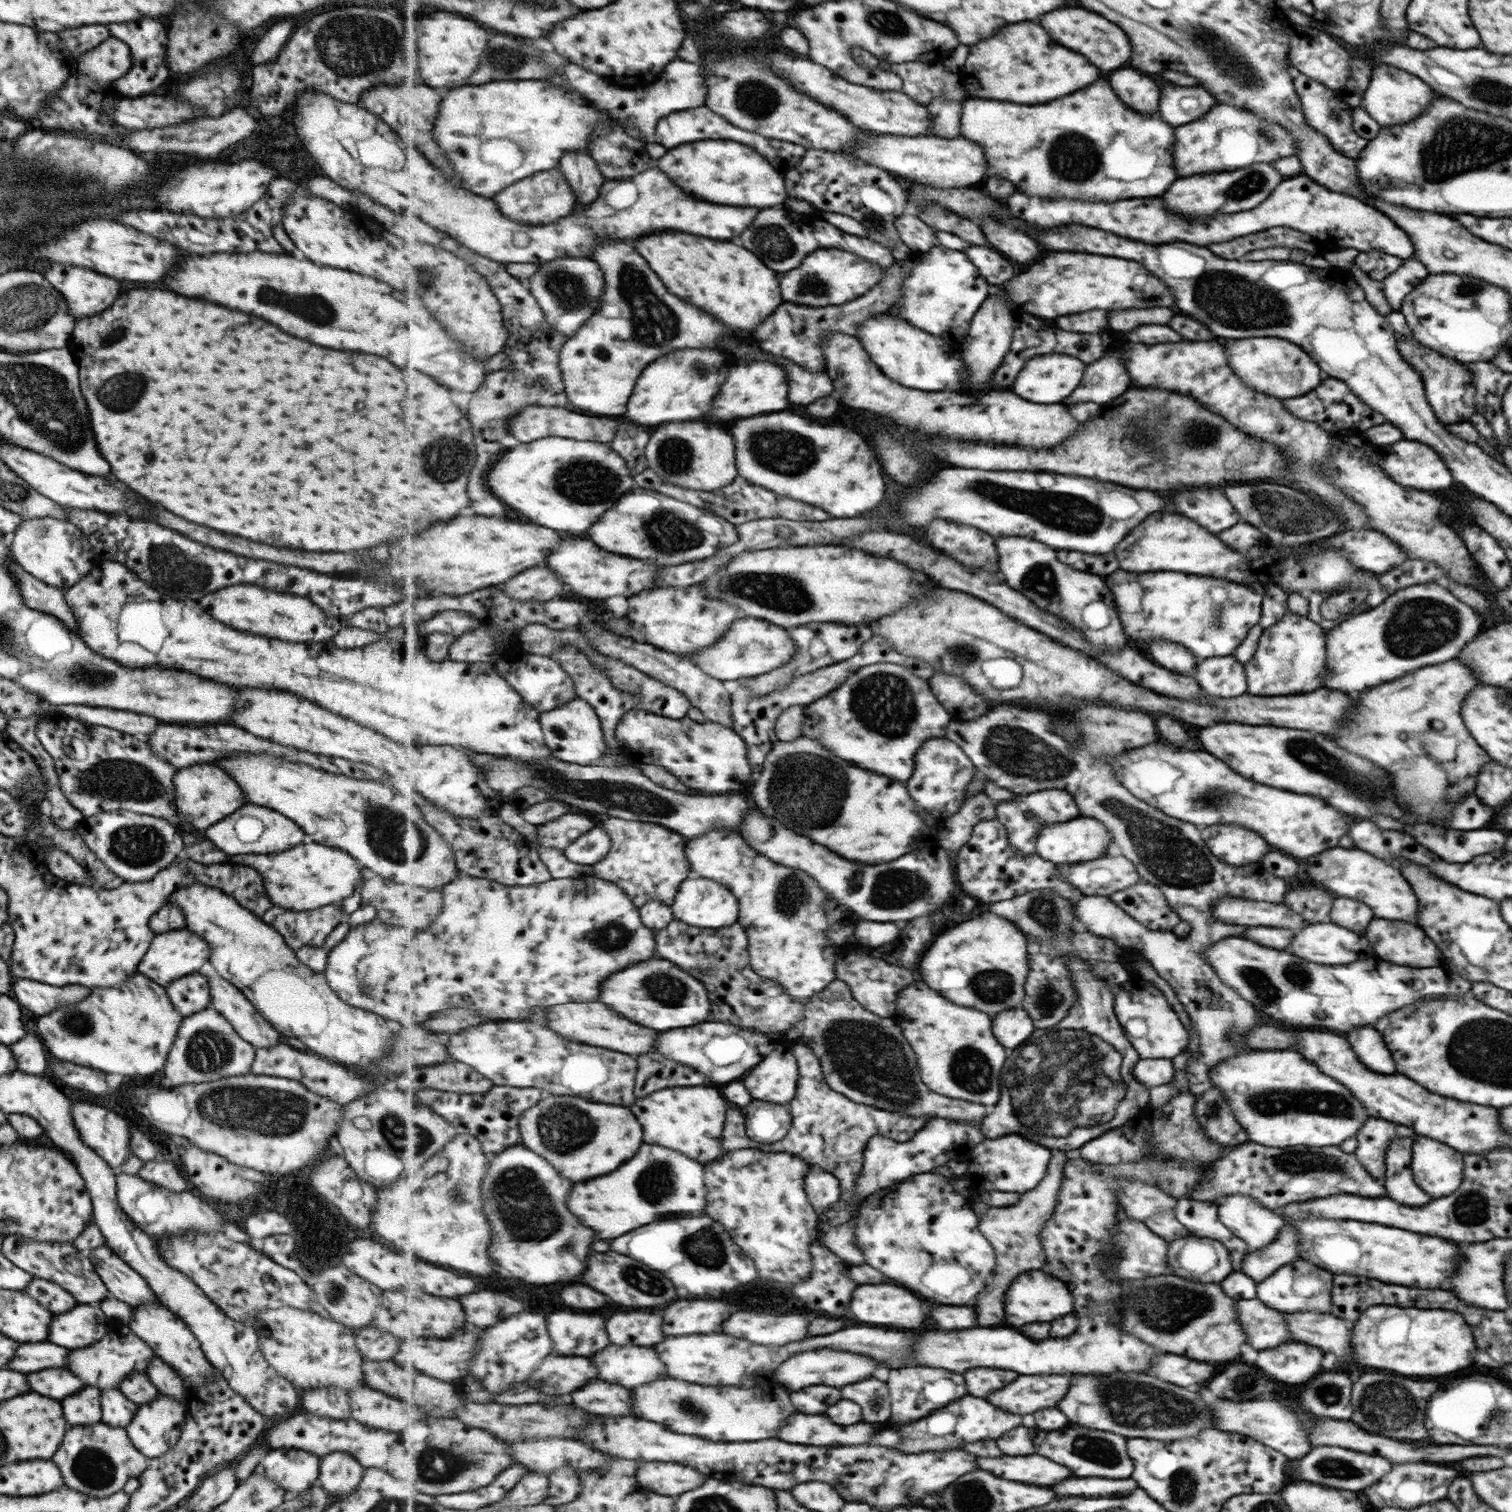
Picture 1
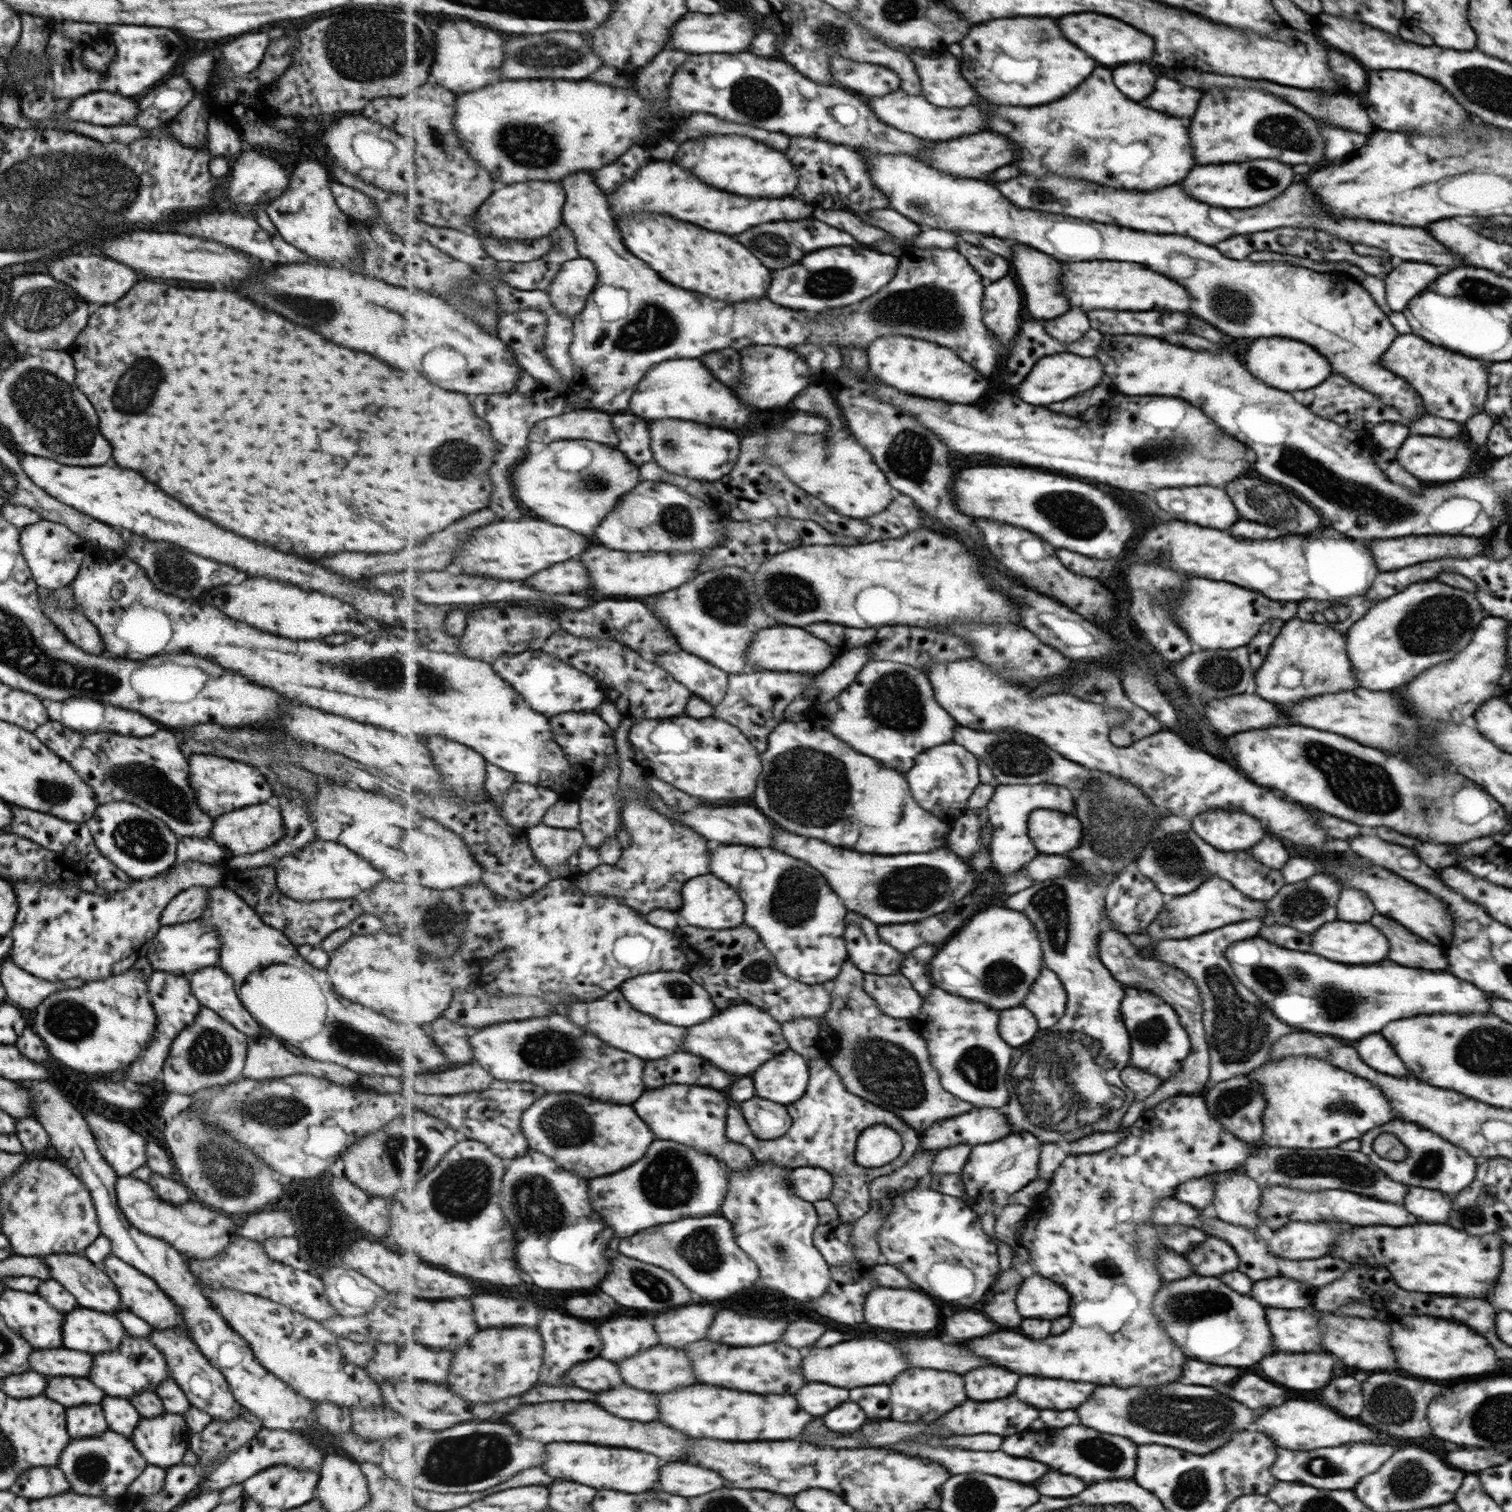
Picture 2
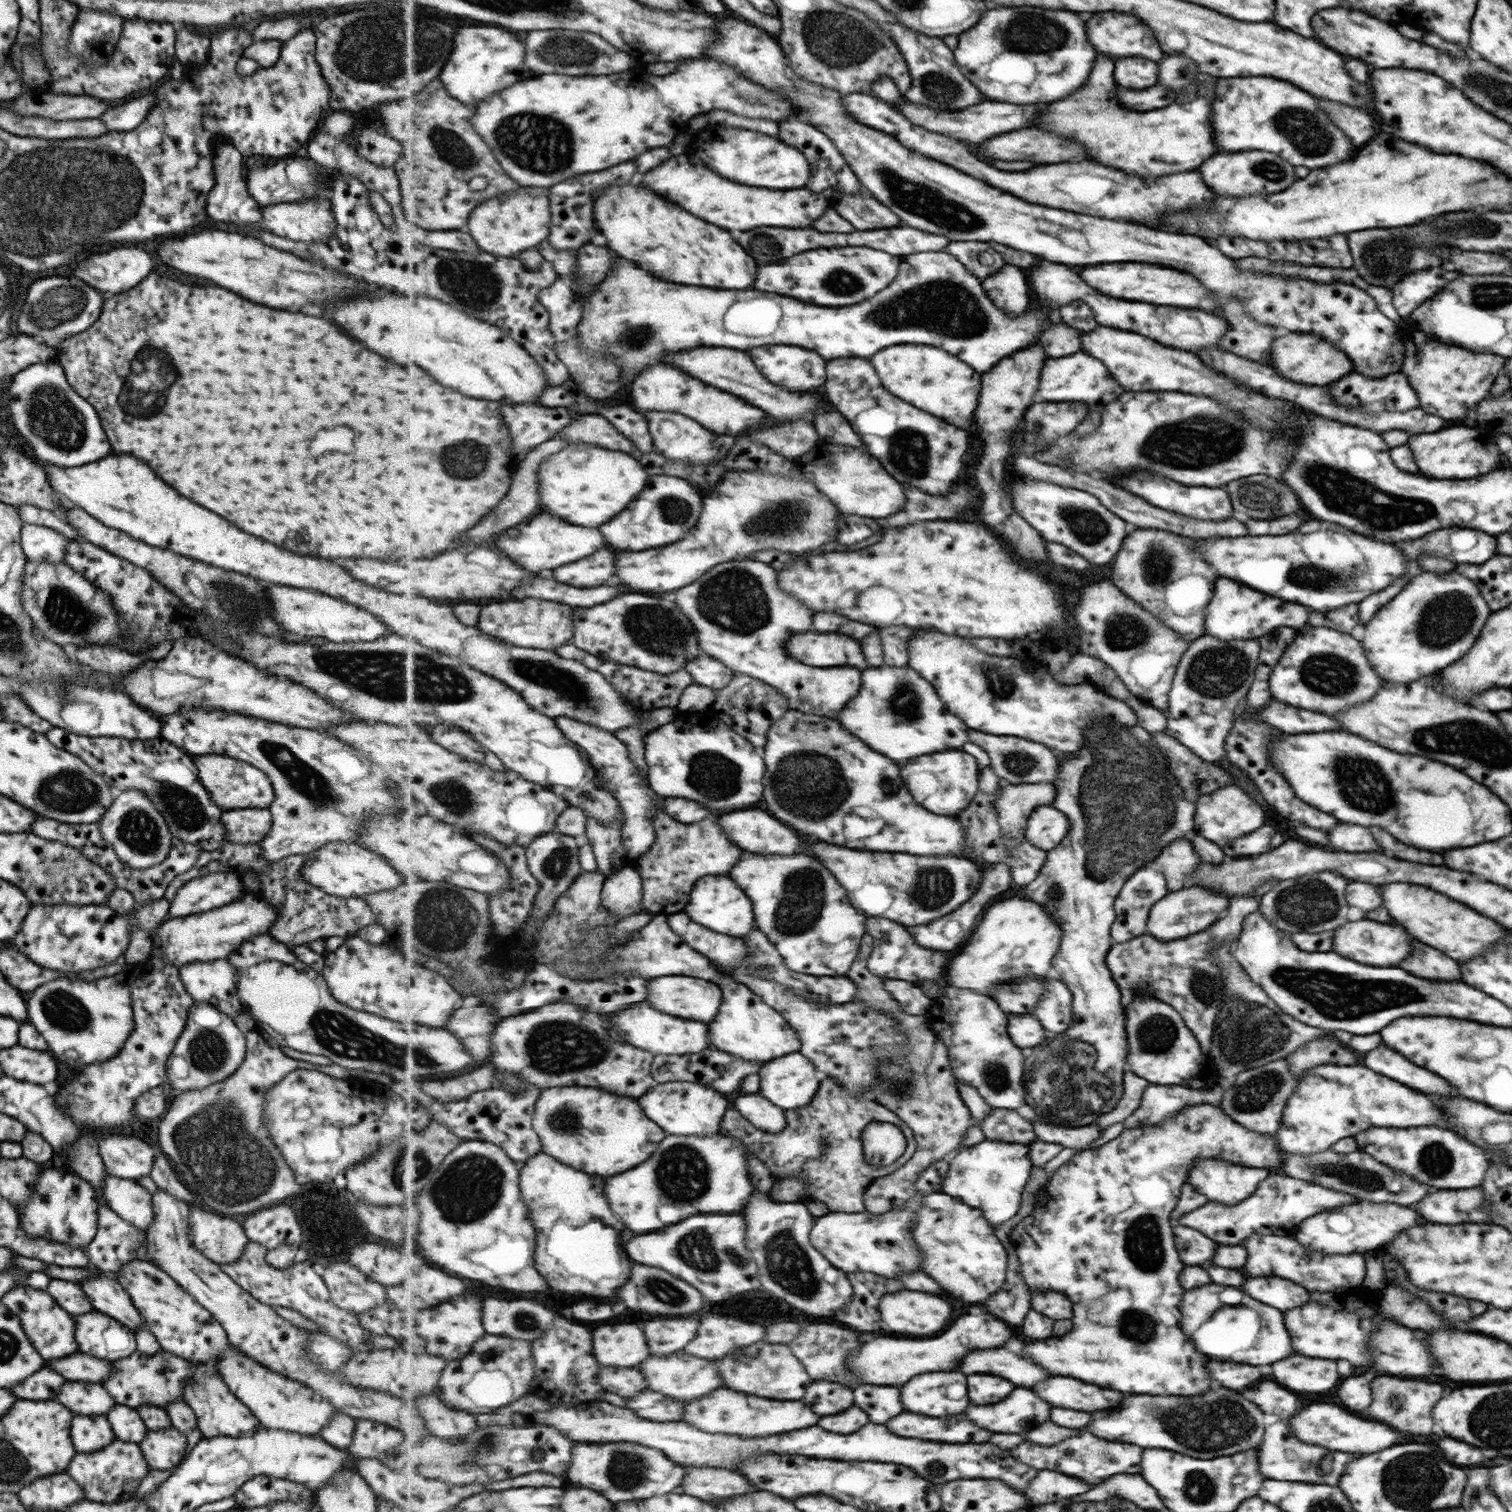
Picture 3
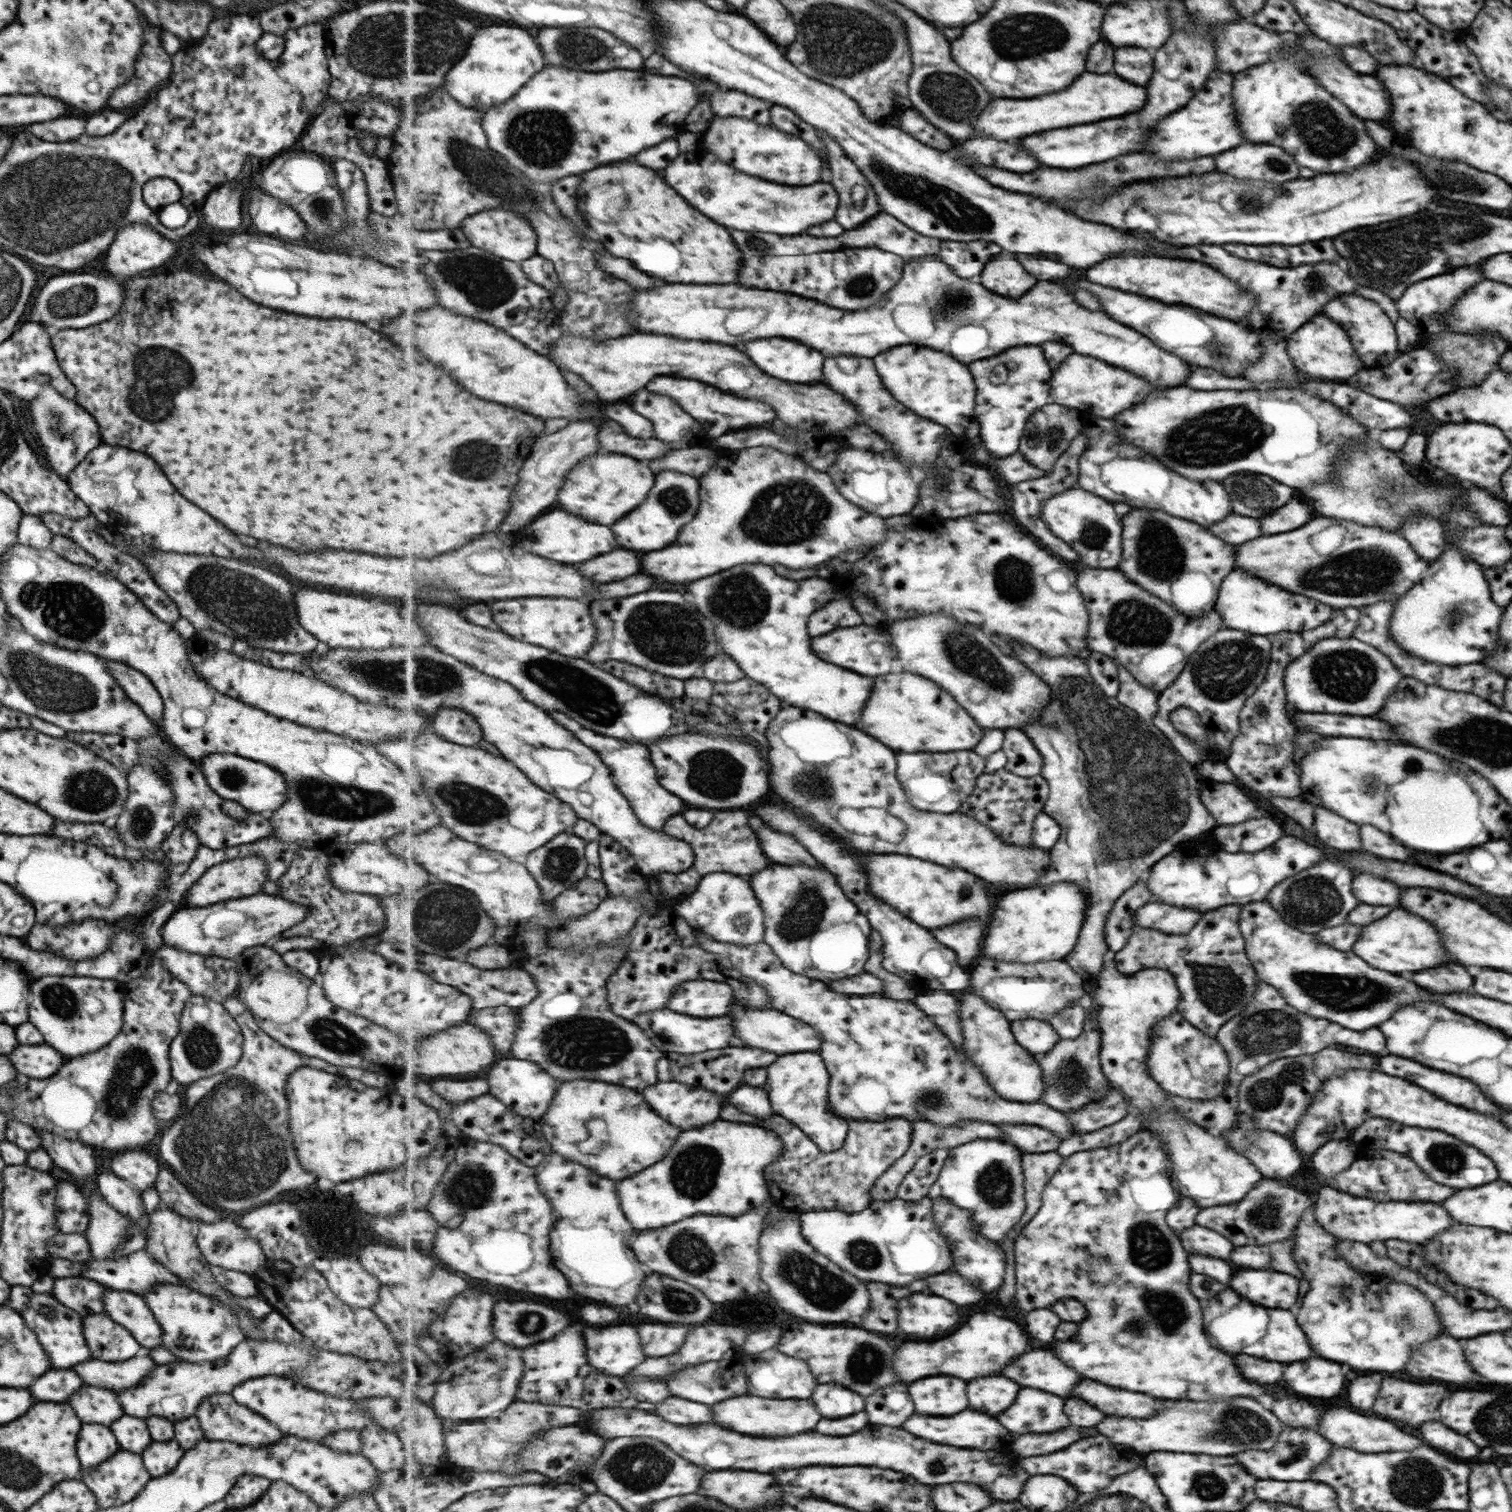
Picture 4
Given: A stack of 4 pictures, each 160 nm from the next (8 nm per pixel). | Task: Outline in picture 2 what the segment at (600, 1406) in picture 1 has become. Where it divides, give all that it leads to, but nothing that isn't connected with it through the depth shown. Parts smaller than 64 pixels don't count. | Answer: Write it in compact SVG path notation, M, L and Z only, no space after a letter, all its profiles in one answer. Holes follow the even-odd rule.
M623 1383L619 1388L599 1392L593 1398L601 1408L609 1408L615 1416L641 1422L659 1421L661 1401L656 1393L645 1392Z

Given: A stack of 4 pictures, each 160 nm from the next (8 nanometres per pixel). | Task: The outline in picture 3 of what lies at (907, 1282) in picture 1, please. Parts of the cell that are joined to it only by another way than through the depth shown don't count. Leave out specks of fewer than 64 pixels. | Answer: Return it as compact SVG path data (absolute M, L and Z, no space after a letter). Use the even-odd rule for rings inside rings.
M924 1194L921 1202L920 1211L916 1212L915 1223L912 1224L912 1234L915 1234L917 1245L924 1252L920 1270L935 1278L951 1296L963 1302L987 1300L1006 1282L1008 1271L1008 1251L996 1235L995 1227L984 1217L982 1210L973 1208L950 1194Z

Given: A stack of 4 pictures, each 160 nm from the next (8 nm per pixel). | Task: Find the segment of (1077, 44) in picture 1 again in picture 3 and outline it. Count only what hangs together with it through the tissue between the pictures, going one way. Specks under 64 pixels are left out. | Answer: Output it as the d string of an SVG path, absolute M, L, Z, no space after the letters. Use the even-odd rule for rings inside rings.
M1117 12L1093 14L1089 20L1089 36L1093 36L1093 50L1113 58L1139 56L1147 60L1161 60L1163 52L1151 34L1152 29L1133 16Z

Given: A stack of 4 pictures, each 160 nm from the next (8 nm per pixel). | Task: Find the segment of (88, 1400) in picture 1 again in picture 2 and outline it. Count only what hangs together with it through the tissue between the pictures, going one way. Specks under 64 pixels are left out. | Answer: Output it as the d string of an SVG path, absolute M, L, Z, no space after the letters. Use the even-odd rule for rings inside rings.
M81 1404L65 1410L65 1428L71 1438L88 1439L107 1430L99 1404Z

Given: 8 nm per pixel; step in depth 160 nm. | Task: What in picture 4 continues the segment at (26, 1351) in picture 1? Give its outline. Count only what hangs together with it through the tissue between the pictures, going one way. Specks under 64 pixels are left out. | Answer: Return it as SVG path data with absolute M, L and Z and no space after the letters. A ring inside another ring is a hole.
M146 1354L128 1358L121 1362L99 1362L99 1360L85 1360L75 1364L71 1370L81 1378L81 1382L91 1386L101 1386L107 1390L123 1390L135 1386L155 1364Z

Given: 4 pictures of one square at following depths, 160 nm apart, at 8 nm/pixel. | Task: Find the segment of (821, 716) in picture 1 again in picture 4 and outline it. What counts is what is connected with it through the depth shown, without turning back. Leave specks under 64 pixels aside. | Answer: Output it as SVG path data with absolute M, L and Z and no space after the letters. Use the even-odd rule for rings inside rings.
M893 672L874 678L876 690L864 706L862 728L895 752L973 751L984 738L984 729L961 708L953 694L928 678L903 672Z

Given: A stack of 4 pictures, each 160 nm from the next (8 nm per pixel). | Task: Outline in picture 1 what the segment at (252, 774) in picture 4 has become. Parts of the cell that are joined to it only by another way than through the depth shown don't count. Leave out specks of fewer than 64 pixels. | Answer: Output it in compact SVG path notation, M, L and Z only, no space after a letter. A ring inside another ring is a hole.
M200 763L197 766L177 769L176 774L172 776L172 785L176 814L182 822L188 824L186 829L196 833L203 832L244 804L244 796L236 782L215 766Z

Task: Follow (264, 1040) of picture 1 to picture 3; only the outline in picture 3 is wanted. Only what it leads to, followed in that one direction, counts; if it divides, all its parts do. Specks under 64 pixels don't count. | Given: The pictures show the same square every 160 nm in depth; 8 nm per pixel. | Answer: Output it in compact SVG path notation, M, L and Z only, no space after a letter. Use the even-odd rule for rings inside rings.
M226 959L183 964L178 977L193 1001L210 1004L231 1019L244 1011L236 993L236 972Z

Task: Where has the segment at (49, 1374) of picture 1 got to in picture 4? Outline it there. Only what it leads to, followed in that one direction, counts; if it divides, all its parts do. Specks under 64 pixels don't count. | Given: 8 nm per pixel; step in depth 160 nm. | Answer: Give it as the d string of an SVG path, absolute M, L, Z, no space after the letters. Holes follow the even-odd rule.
M81 1386L67 1398L67 1404L73 1408L75 1416L83 1424L105 1424L109 1426L124 1412L113 1392L97 1388L97 1386Z

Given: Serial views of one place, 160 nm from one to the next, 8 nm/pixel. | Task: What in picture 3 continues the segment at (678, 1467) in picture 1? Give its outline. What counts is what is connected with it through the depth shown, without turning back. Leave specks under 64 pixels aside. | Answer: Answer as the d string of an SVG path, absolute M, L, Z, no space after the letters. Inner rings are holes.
M689 1468L683 1493L701 1497L701 1500L725 1500L747 1494L751 1484L739 1474L723 1468Z

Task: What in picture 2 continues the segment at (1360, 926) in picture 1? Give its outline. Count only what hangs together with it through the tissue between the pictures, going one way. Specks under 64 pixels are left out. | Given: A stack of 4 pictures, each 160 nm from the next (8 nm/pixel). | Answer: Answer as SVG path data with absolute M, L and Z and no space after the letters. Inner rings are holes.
M1342 888L1337 902L1337 920L1343 922L1367 922L1375 907L1369 897L1355 888Z

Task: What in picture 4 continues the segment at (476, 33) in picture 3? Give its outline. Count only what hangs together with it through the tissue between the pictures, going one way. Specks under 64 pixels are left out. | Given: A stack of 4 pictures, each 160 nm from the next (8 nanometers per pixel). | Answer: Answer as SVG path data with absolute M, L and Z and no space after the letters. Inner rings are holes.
M491 26L475 34L467 56L449 72L443 86L461 104L488 111L515 96L546 67L545 64L543 48L537 44L533 34L523 28Z

